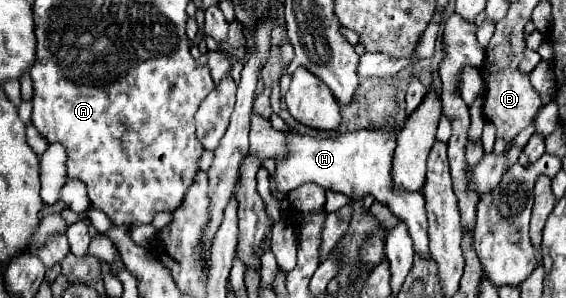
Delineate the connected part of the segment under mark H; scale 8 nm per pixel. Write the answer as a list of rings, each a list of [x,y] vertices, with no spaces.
[[[296,130],[284,132],[286,136],[286,158],[276,158],[274,172],[268,174],[270,190],[280,190],[288,194],[290,190],[298,188],[304,182],[316,182],[322,188],[332,188],[346,196],[366,196],[372,194],[376,200],[388,204],[394,216],[402,218],[408,224],[410,236],[414,240],[414,252],[420,258],[430,260],[430,238],[428,238],[428,220],[426,220],[426,202],[422,194],[410,194],[404,190],[392,188],[390,178],[390,164],[396,134],[388,134],[384,130],[358,130],[350,134],[342,134],[338,138],[312,138],[304,136]]]

